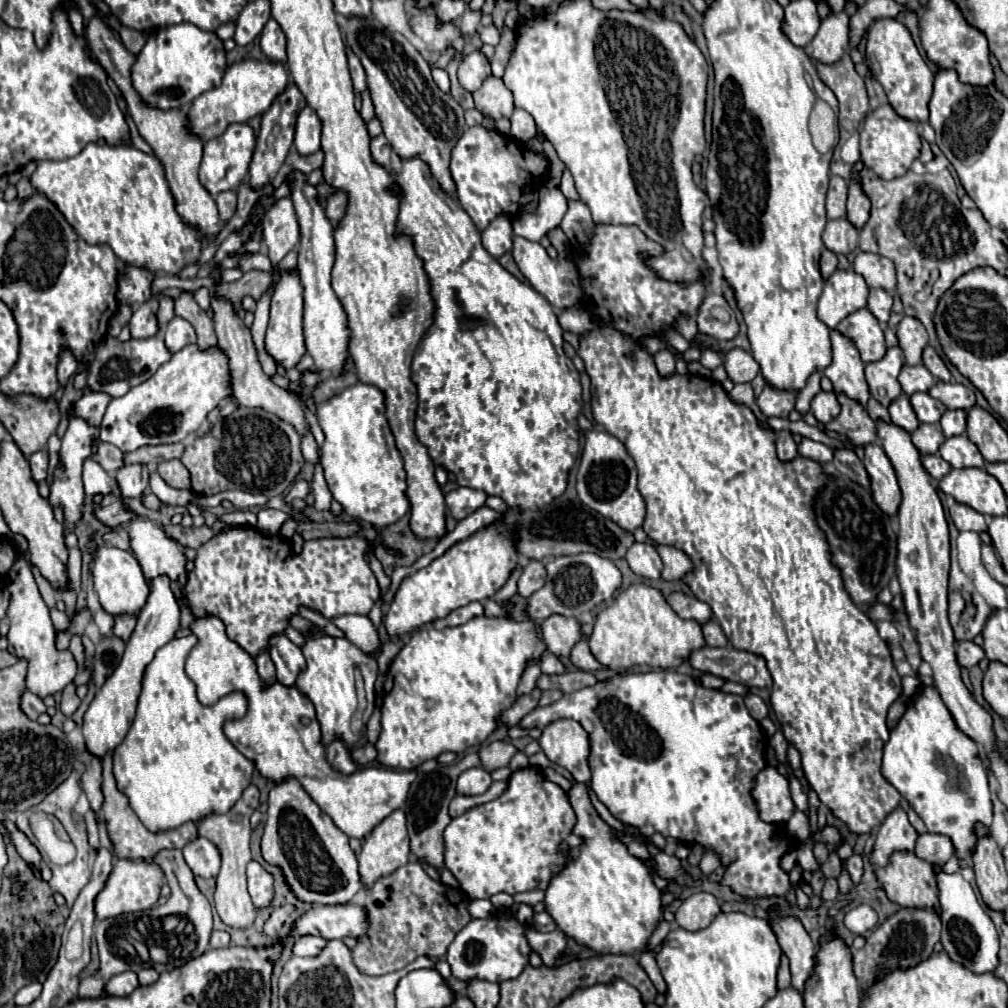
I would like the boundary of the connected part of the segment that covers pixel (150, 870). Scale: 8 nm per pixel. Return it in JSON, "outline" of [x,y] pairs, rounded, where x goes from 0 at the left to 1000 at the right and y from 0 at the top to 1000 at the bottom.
{"outline":[[[114,851],[108,873],[94,893],[96,913],[118,909],[118,907],[124,907],[124,905],[138,905],[138,903],[146,903],[146,901],[154,899],[158,889],[160,889],[162,877],[164,877],[164,865],[154,855]]]}

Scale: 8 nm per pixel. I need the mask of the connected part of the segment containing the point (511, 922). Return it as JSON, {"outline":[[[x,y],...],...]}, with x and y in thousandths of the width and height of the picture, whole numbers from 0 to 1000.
{"outline":[[[491,907],[485,911],[467,913],[445,938],[443,954],[453,972],[485,972],[499,974],[513,970],[519,960],[525,956],[525,946],[529,944],[521,929],[521,917],[513,913],[511,907]]]}

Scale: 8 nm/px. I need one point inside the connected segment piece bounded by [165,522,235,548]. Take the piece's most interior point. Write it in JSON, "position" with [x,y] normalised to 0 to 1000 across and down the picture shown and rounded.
{"position":[191,533]}

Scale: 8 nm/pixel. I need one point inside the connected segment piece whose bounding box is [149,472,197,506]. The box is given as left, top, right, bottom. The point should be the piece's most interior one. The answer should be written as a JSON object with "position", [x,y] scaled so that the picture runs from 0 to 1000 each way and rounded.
{"position":[169,492]}

